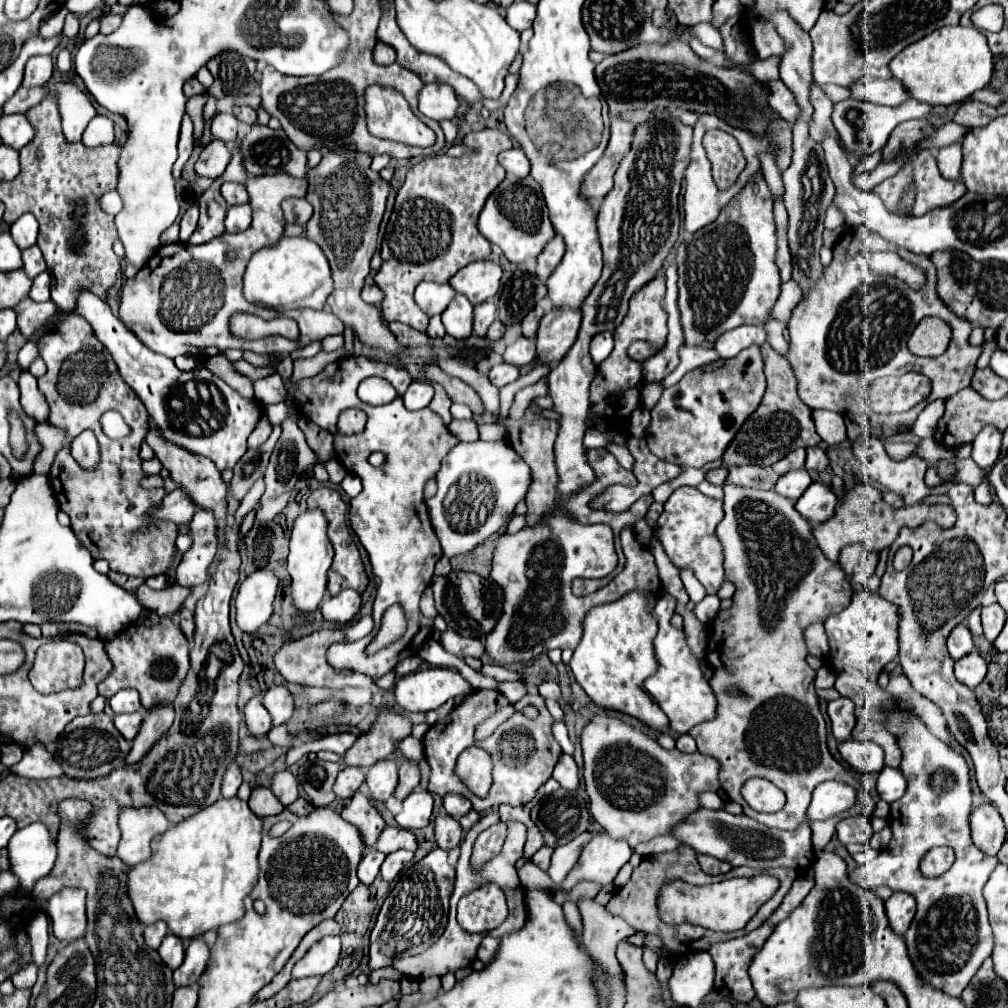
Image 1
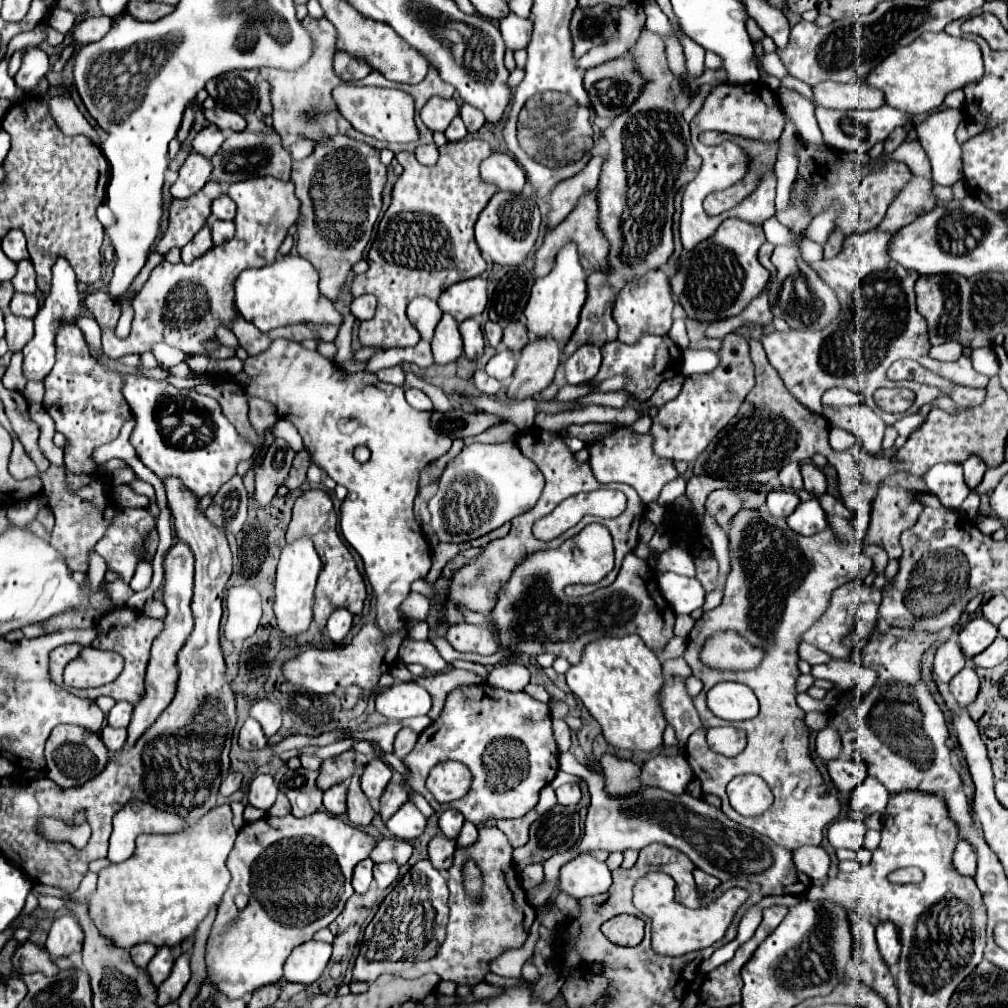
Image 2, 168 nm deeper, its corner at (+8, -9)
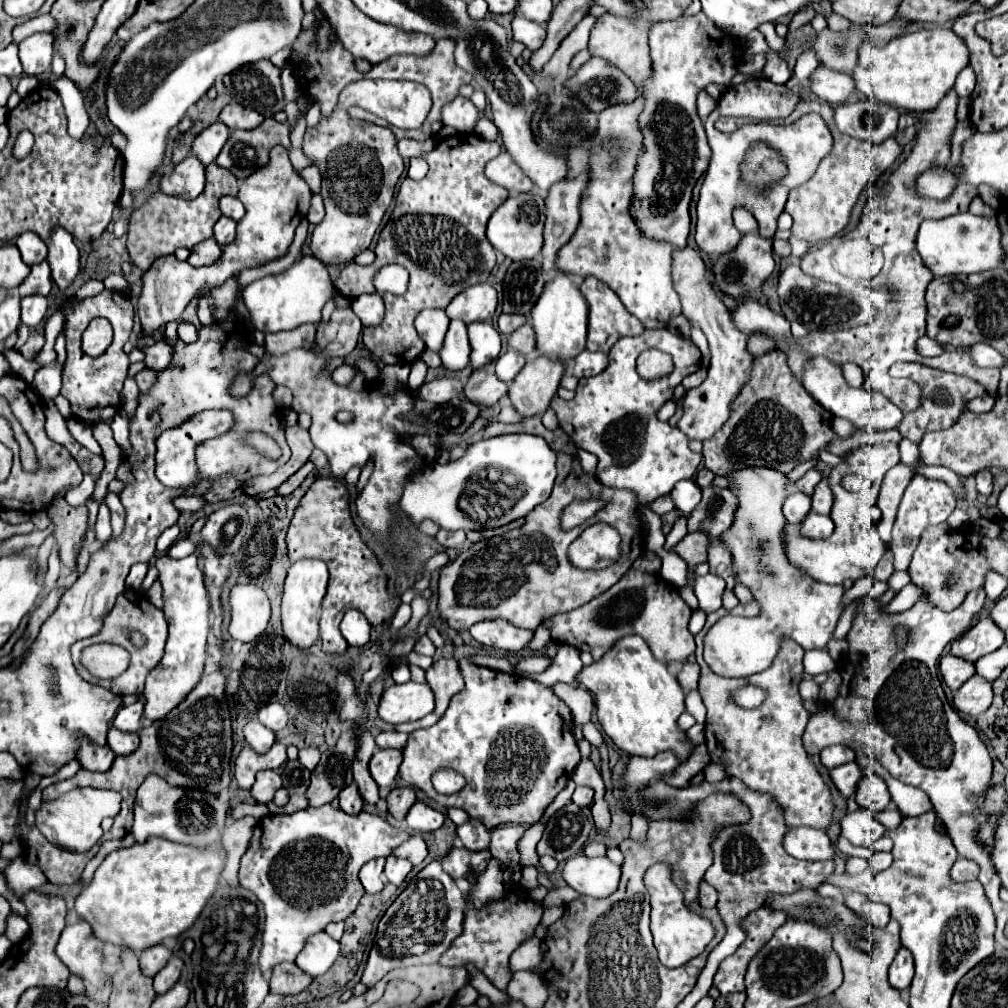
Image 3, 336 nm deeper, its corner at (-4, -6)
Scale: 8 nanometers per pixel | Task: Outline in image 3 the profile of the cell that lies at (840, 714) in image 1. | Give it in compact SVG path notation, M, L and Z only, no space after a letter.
M830 745L830 747L826 747L826 749L820 753L820 759L822 759L822 765L824 765L826 769L834 769L834 767L840 767L840 765L844 765L844 763L856 761L856 753L854 753L850 747Z

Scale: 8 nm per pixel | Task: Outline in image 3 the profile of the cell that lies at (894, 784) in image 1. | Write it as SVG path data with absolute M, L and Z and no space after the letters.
M864 775L856 789L856 803L870 811L886 809L890 803L890 793L884 779L880 779L878 775Z

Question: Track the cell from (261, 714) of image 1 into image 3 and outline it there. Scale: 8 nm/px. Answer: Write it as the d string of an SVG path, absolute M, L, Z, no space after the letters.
M256 719L246 723L244 727L244 737L246 743L256 751L256 753L268 753L270 747L274 745L274 733L268 731L268 727L264 727L262 723L258 723Z

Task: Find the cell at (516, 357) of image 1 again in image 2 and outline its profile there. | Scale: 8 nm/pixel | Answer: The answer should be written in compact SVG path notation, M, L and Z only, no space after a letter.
M500 350L486 364L486 372L492 374L494 378L498 378L498 380L504 380L504 378L514 374L516 362L518 362L518 356L512 350Z

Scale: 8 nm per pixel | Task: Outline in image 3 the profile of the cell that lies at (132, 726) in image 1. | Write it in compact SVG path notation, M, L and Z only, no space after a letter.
M110 727L108 731L108 747L116 753L116 755L130 755L138 749L140 739L138 733L124 733L124 731L116 731L114 727Z

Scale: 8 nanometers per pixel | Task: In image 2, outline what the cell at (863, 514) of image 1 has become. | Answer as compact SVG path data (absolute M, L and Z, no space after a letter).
M880 488L870 512L864 544L882 546L890 558L898 558L898 538L918 520L922 506L912 498L914 490Z

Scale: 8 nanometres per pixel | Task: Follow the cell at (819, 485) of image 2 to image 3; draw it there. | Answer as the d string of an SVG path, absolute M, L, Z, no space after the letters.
M826 477L820 481L820 485L816 485L816 491L812 495L812 511L814 513L824 513L824 515L830 515L830 509L832 509L832 491L828 487L828 481Z

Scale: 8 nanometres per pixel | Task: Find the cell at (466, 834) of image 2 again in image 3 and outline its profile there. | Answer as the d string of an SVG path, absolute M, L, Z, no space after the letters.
M506 825L498 827L492 831L492 841L490 841L490 853L492 857L500 859L506 867L516 867L520 863L520 853L518 853L518 841L522 839L526 825Z

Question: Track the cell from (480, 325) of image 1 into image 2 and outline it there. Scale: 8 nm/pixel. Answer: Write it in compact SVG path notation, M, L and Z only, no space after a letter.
M478 318L464 320L460 324L460 334L462 334L462 340L464 340L464 354L470 360L480 358L482 350L484 350L484 334L482 334Z

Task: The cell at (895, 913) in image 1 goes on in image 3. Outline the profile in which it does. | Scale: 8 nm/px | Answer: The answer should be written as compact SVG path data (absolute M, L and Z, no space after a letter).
M900 947L892 967L890 967L890 985L898 991L902 989L908 989L910 983L912 983L912 977L914 977L914 961L912 961L912 955L910 951L906 951L904 947Z

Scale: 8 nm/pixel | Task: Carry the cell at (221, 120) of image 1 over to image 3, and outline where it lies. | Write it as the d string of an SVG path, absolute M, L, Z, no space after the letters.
M216 121L214 125L206 127L200 135L196 135L196 139L192 141L192 153L202 161L202 165L210 165L222 151L228 135L230 129L222 121Z

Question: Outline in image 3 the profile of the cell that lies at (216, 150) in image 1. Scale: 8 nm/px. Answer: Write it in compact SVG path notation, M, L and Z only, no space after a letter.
M190 155L178 165L174 165L172 173L162 175L160 191L182 199L196 199L204 189L204 169L206 167L194 155Z

